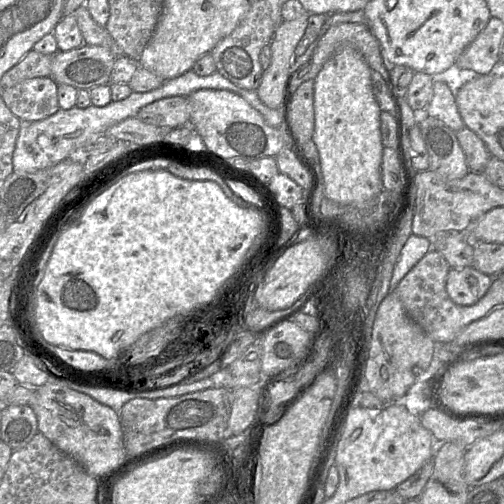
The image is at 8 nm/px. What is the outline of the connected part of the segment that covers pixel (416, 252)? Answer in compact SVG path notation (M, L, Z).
M411 234L403 246L390 281L390 292L394 291L405 275L431 250L428 238Z

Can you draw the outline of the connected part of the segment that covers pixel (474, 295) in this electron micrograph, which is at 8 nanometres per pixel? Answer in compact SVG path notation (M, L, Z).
M473 267L451 268L447 275L446 291L455 304L470 306L487 293L491 284L491 276Z

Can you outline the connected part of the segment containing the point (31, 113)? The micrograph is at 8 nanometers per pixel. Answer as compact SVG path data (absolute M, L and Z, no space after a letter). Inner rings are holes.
M36 77L5 89L1 96L20 121L38 121L60 109L57 88L58 83L51 77Z

